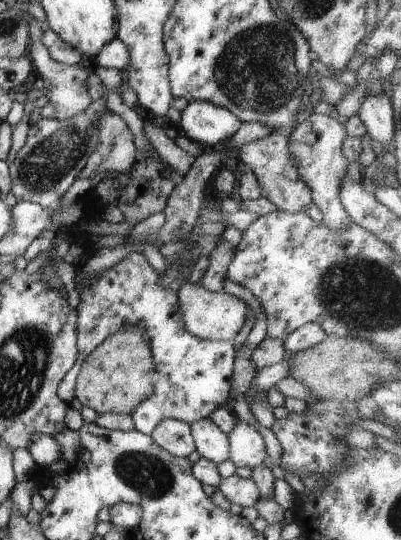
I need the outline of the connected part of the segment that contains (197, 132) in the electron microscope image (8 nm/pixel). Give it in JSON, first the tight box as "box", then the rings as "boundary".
{"box":[175,100,240,146],"boundary":[[[190,100],[181,111],[175,129],[196,143],[214,146],[228,143],[240,126],[240,119],[226,108],[207,101]]]}

